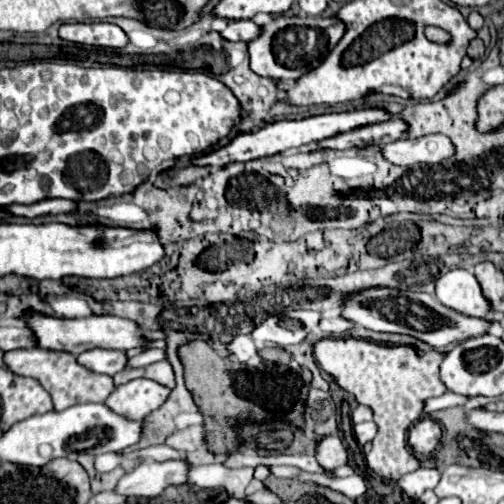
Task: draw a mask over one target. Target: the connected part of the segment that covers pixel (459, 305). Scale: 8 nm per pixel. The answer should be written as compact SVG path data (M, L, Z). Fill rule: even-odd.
M454 269L438 277L434 295L442 305L462 315L468 315L468 317L492 315L490 305L484 299L476 277L466 269Z

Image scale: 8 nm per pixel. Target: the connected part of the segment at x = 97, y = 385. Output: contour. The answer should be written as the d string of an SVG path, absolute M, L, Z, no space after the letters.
M40 347L14 349L14 351L4 353L4 365L16 375L36 379L52 395L56 411L62 411L62 409L70 407L72 403L106 401L106 397L114 391L112 377L88 371L86 367L80 367L76 363L76 357L70 353L64 353L64 351L48 351L48 349L40 349Z

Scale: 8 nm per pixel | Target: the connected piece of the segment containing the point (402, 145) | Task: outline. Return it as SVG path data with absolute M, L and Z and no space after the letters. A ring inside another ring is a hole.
M426 135L420 139L400 139L382 147L386 161L394 165L416 165L416 163L440 163L452 157L452 143L444 135Z

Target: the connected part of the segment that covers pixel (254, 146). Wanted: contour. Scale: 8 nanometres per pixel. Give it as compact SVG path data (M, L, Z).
M364 107L364 109L352 109L352 111L344 111L344 113L328 113L328 115L314 115L314 117L306 117L300 121L274 121L264 125L260 131L254 133L240 133L232 139L230 145L220 147L208 155L196 157L194 163L196 165L228 165L232 161L252 161L252 159L260 159L260 157L270 157L276 153L284 153L288 149L298 149L310 143L318 143L322 139L334 137L338 133L346 133L352 131L356 127L364 127L364 125L372 125L372 123L382 123L388 121L392 115L386 109L380 107Z

